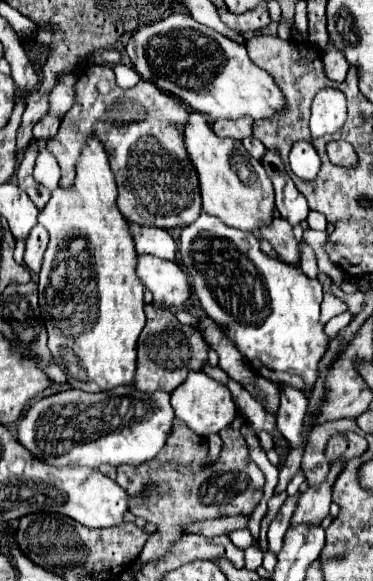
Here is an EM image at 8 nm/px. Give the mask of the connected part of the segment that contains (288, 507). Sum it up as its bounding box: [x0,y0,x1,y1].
[268,494,300,552]

